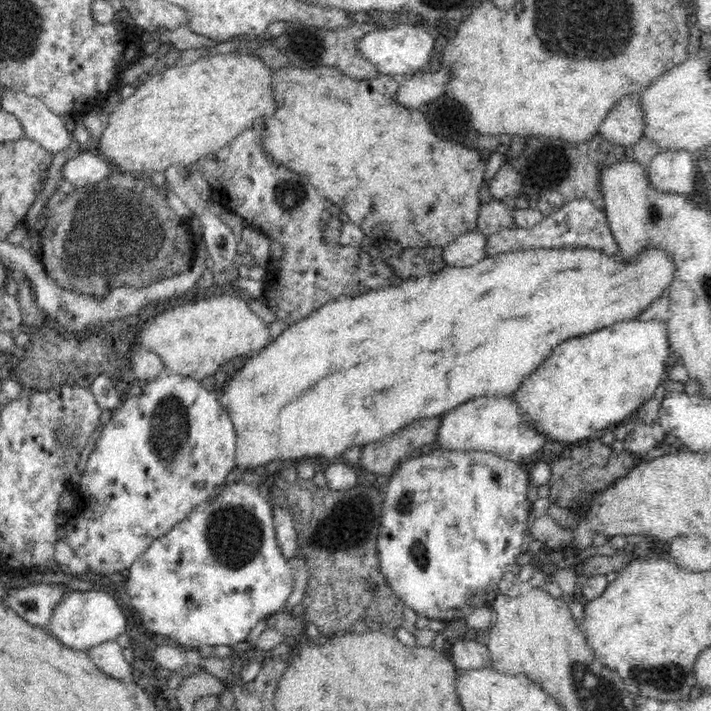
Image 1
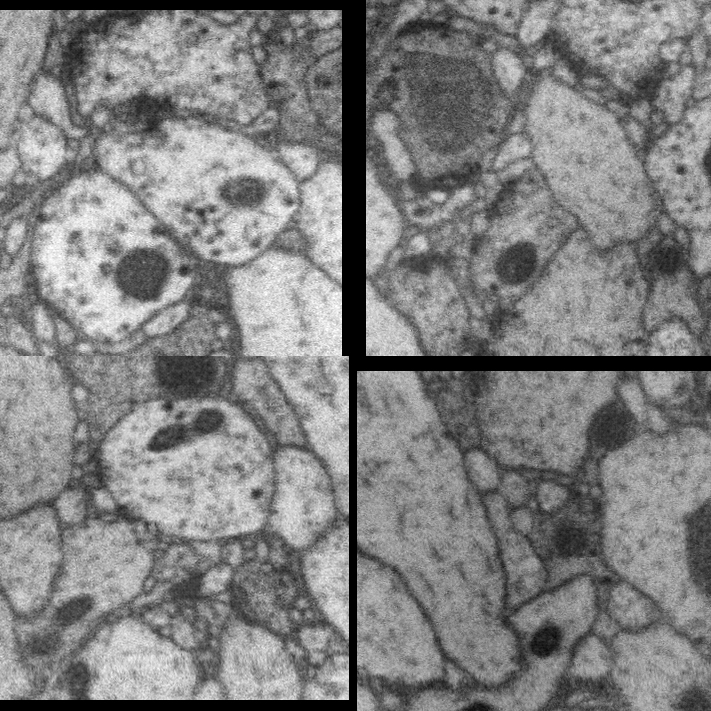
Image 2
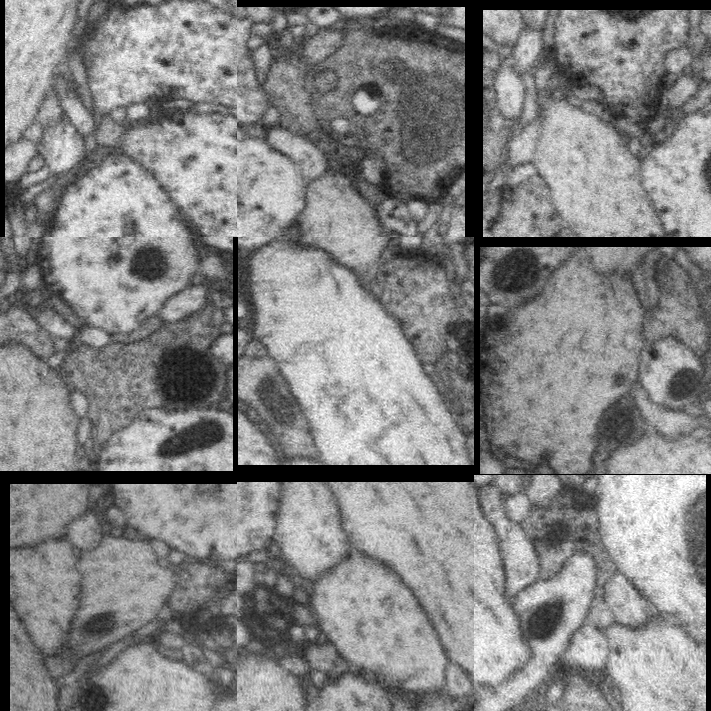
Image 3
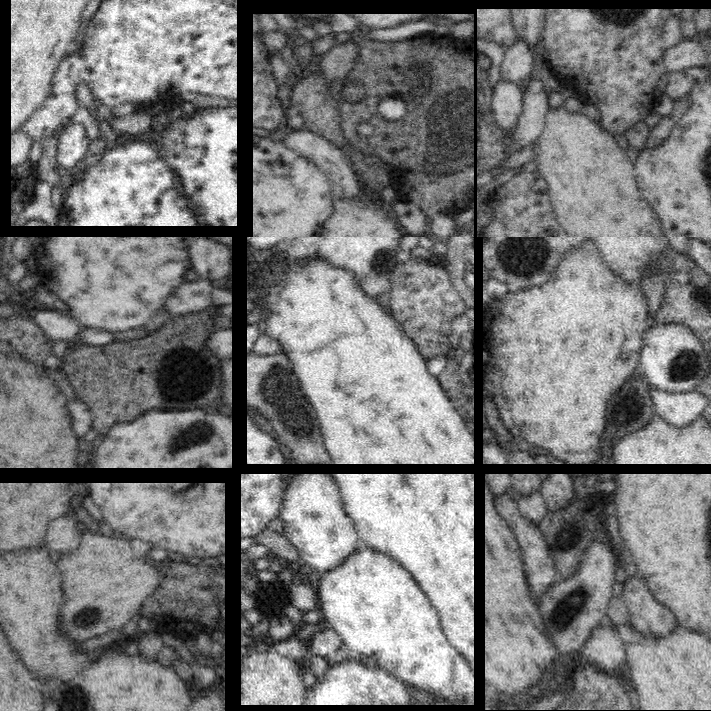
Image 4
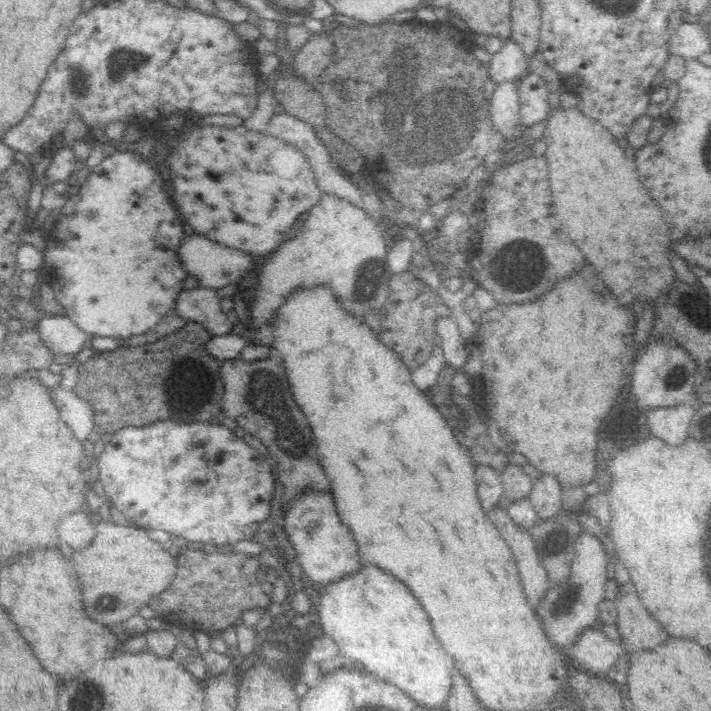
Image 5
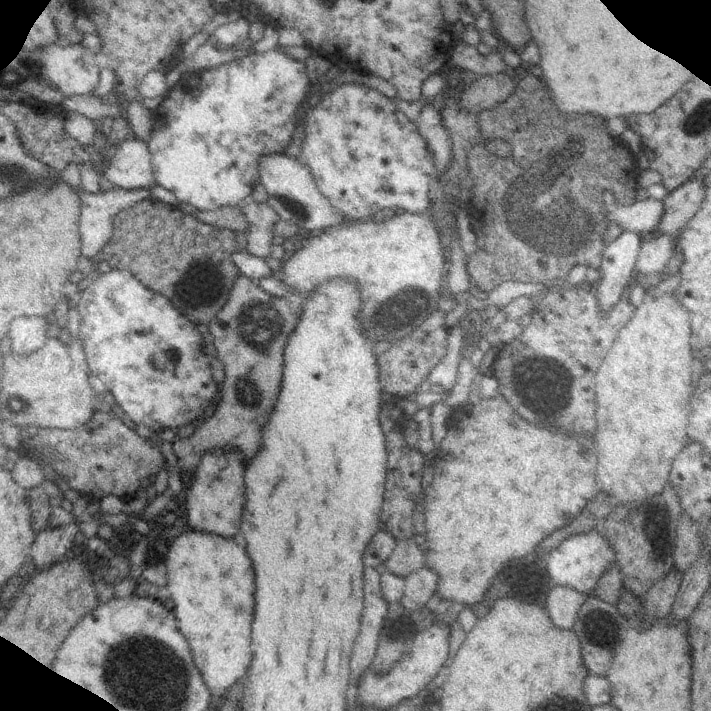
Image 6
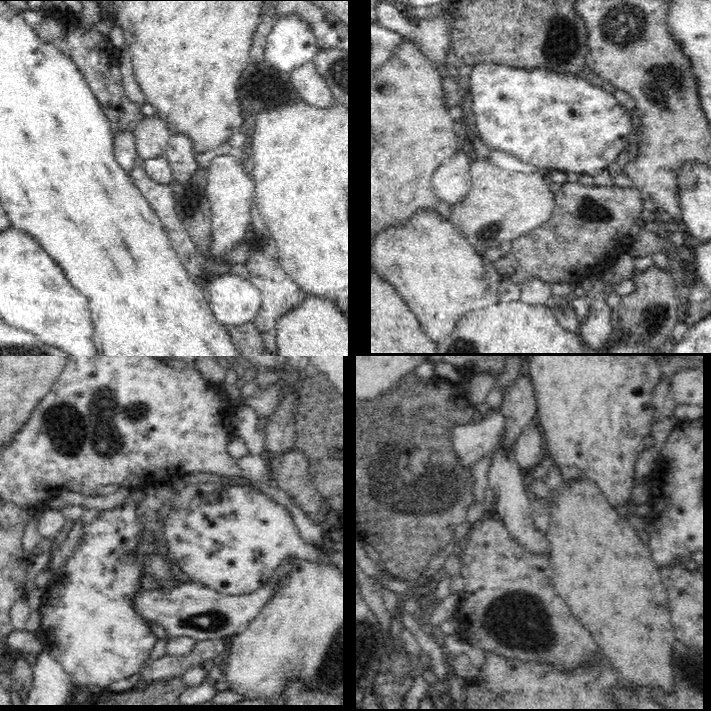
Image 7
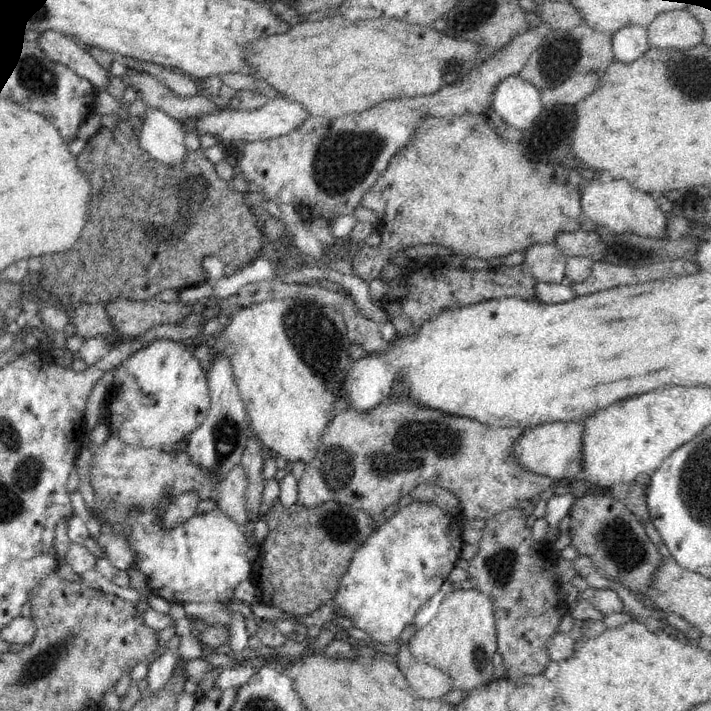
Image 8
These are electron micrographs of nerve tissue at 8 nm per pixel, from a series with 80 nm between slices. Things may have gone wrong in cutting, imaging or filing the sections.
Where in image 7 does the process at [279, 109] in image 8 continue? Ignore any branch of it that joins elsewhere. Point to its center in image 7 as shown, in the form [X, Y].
[513, 508]

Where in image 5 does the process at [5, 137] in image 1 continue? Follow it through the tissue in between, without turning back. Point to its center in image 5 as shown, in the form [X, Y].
[526, 16]

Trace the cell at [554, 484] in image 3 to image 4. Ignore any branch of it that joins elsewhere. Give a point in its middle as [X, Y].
[558, 491]

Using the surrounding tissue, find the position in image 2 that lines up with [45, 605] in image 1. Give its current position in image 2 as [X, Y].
[46, 97]

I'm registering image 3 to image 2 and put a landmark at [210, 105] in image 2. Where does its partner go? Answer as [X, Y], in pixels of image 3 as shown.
[228, 95]

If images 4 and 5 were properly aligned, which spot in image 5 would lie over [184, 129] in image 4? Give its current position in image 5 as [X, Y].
[173, 140]

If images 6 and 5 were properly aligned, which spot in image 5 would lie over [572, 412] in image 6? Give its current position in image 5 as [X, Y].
[563, 272]

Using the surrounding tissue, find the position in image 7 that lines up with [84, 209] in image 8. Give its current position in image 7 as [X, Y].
[378, 402]

